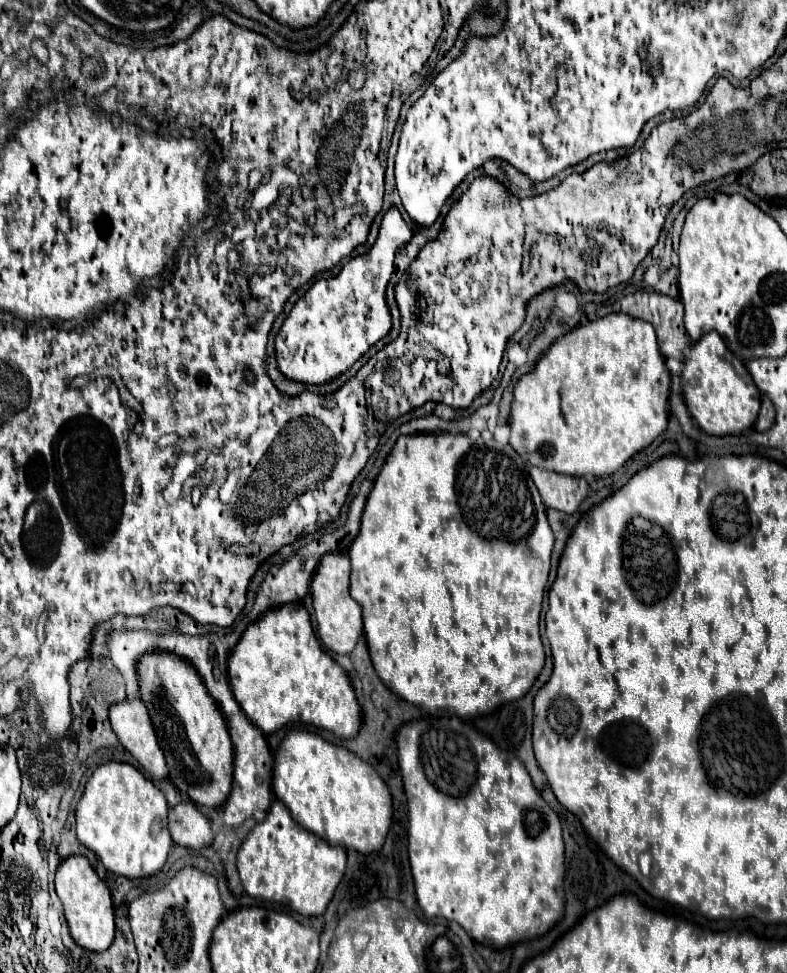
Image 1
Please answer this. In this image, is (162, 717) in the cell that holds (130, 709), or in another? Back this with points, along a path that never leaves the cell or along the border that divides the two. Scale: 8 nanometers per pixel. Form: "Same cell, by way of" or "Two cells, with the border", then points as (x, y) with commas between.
Two cells, with the border (140, 699), (140, 701), (143, 701), (144, 709), (147, 709), (151, 717), (160, 749), (163, 751), (168, 766), (168, 777)

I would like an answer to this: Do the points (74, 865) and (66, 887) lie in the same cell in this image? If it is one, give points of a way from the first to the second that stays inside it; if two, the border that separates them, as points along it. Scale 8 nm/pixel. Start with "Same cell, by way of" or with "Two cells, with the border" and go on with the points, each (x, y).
Same cell, by way of (67, 875)

